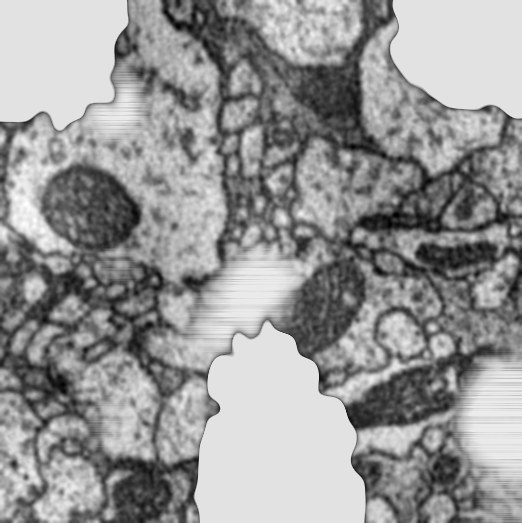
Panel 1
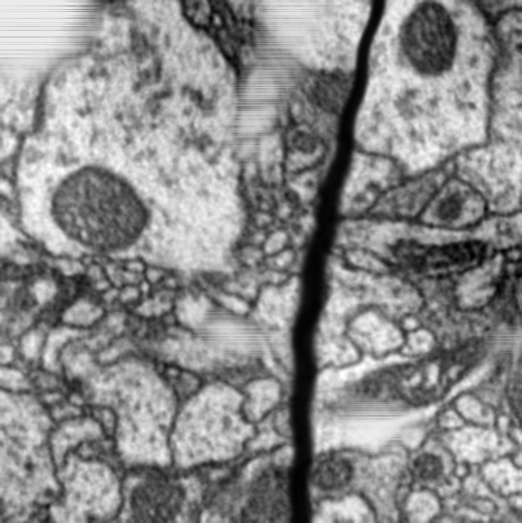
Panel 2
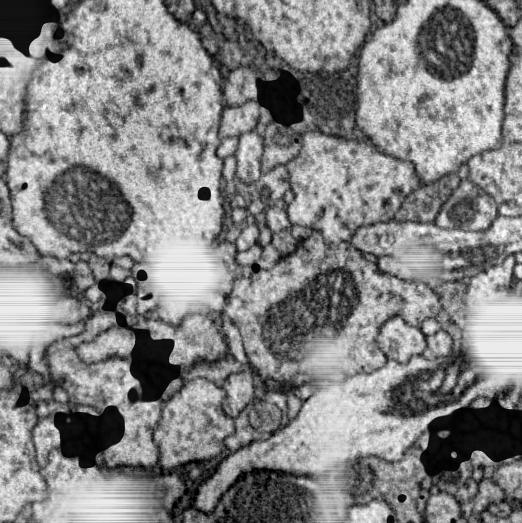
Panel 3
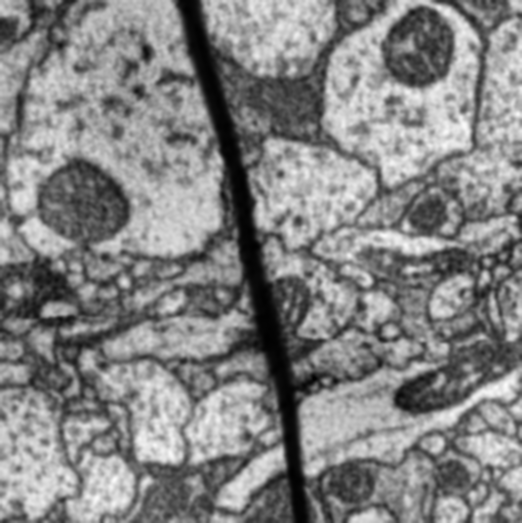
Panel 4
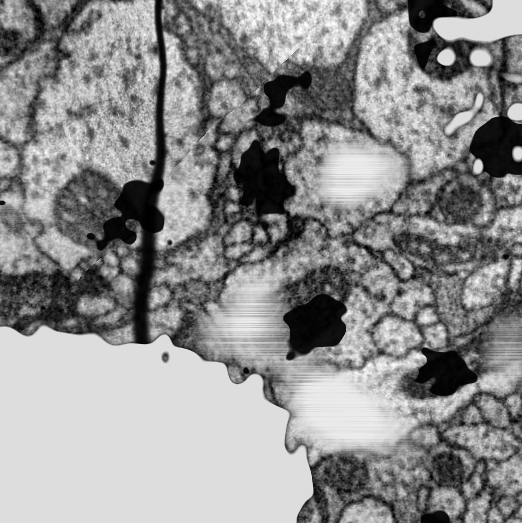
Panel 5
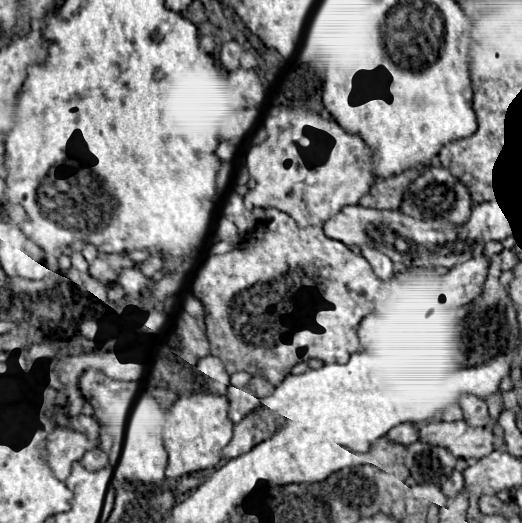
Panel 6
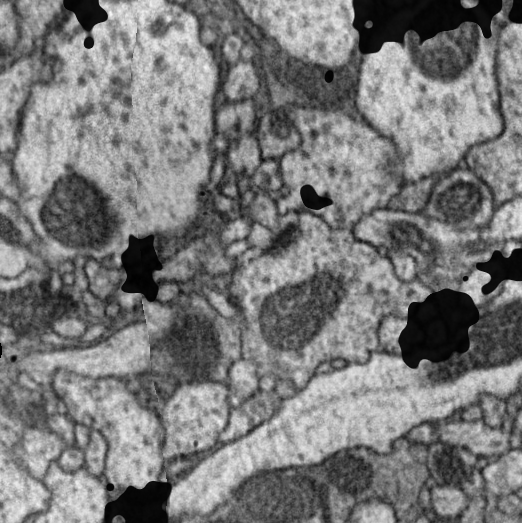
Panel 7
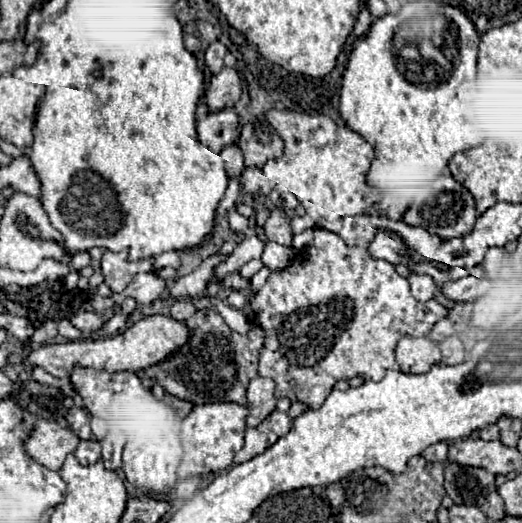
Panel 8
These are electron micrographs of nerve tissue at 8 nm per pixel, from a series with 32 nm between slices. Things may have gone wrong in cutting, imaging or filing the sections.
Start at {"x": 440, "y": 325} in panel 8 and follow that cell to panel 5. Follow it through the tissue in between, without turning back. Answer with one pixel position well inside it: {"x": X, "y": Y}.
{"x": 428, "y": 317}

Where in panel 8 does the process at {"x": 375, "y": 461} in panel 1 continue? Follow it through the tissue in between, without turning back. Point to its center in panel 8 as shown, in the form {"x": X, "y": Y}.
{"x": 372, "y": 497}

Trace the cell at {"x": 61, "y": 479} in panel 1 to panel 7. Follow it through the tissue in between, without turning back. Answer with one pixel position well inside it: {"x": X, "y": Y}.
{"x": 79, "y": 503}

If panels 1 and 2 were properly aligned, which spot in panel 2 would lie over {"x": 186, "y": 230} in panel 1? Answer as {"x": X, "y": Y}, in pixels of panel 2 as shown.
{"x": 201, "y": 233}

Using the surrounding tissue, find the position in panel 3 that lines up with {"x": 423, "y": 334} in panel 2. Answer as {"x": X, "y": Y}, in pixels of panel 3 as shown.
{"x": 442, "y": 337}

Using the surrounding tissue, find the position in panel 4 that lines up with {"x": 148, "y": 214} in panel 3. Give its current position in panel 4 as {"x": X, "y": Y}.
{"x": 148, "y": 211}

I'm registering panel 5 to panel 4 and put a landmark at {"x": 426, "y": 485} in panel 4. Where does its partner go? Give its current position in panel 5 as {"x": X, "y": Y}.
{"x": 420, "y": 476}

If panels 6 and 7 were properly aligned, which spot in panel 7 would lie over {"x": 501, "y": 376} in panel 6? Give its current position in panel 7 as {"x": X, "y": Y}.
{"x": 519, "y": 375}

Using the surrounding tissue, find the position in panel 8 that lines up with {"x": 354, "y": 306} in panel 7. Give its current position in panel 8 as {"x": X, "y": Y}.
{"x": 371, "y": 324}

